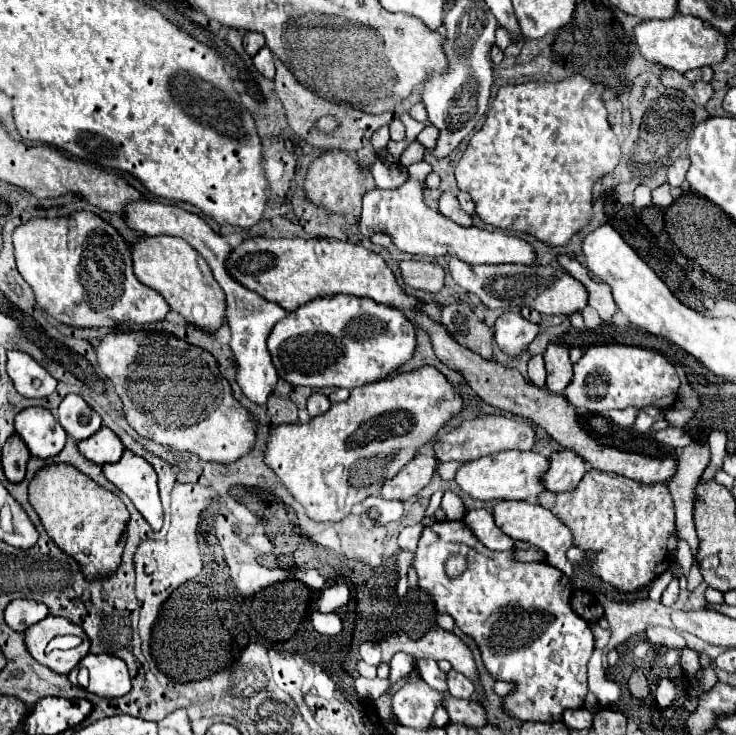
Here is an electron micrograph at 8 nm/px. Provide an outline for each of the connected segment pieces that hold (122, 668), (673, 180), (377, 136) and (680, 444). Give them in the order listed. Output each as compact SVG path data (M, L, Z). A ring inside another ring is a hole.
M88 654L80 660L78 668L86 666L90 670L88 692L102 698L120 698L130 692L130 674L124 660L110 654Z
M678 158L670 168L668 168L668 184L672 188L680 186L684 182L684 176L688 172L688 166L690 166L690 160L688 158Z
M380 126L380 128L372 134L372 138L370 138L374 150L382 150L382 148L386 148L388 140L390 140L390 136L388 136L388 126Z
M666 428L666 430L658 430L656 432L656 440L668 448L674 448L676 452L680 452L684 446L688 446L692 442L690 434L684 432L682 428Z

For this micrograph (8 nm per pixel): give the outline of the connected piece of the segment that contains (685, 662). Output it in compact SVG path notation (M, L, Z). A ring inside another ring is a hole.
M682 650L680 664L682 664L686 674L694 676L700 670L700 656L698 656L698 652L696 650Z

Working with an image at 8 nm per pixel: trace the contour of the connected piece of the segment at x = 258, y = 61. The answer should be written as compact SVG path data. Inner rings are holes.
M264 46L256 56L254 56L254 66L266 76L266 78L274 78L274 56L270 52L268 46Z

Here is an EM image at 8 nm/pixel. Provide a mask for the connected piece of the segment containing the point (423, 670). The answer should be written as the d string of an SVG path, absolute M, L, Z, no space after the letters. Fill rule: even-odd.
M416 660L414 662L414 668L418 672L418 676L432 688L436 690L448 690L446 686L446 674L442 674L442 670L438 668L438 662L436 660Z

